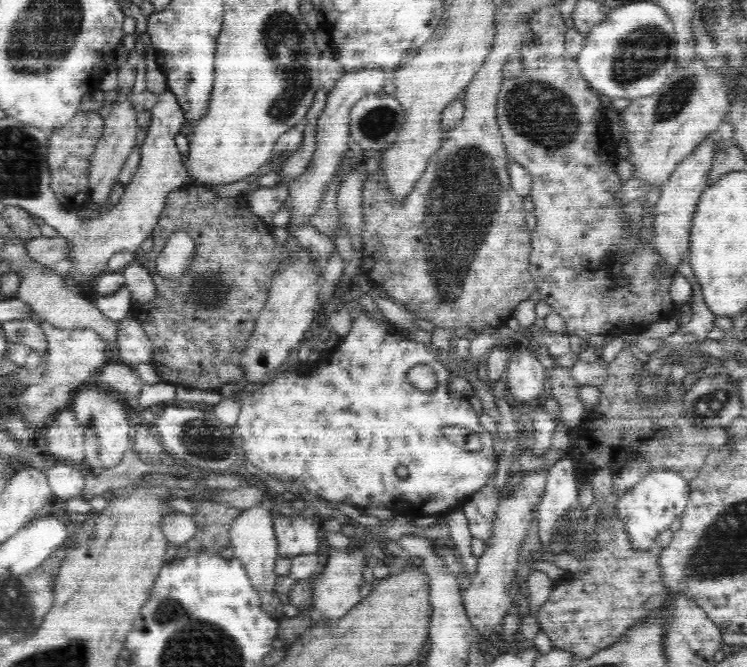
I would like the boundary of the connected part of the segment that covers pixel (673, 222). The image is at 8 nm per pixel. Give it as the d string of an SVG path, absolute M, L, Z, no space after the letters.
M710 134L685 161L676 166L670 178L661 185L661 194L653 210L653 235L657 242L658 253L662 255L662 259L668 261L670 271L678 270L680 262L686 258L685 254L689 253L689 236L694 211L703 190L710 185L708 174L712 169L715 156L714 142L717 138L717 134Z

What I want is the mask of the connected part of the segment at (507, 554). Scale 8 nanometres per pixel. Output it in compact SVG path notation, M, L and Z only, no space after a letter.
M539 469L519 474L520 483L512 492L500 497L496 516L492 520L492 538L485 543L483 554L477 558L478 569L473 582L461 592L463 608L466 609L472 626L486 640L496 632L495 628L499 627L515 600L511 583L517 574L518 554L532 526L534 510L541 504L548 470Z

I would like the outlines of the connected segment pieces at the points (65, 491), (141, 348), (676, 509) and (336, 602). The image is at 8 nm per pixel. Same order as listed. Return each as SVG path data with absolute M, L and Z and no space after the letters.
M56 462L44 473L53 490L53 499L58 497L62 500L78 497L84 490L85 477L88 474L71 462Z
M132 314L120 319L117 321L117 333L119 356L126 365L134 367L150 363L154 345L138 319L132 317Z
M654 469L627 493L618 499L617 517L628 532L633 549L649 551L659 534L670 529L683 516L690 495L689 481L670 469Z
M352 550L352 552L329 552L328 564L322 574L313 578L313 592L311 610L317 612L309 618L310 625L315 621L331 621L345 615L355 603L358 603L360 596L360 586L364 580L362 568L366 566L366 556L362 550Z

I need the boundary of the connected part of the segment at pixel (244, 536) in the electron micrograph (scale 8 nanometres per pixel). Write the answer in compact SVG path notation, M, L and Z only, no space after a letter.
M262 504L246 509L245 512L236 520L232 521L229 533L229 545L234 551L234 559L238 559L248 573L252 588L258 594L266 593L266 596L260 596L260 606L262 610L272 618L284 617L283 604L280 603L275 594L274 585L276 584L275 562L278 558L278 542L276 541L273 518L268 510L262 508Z

